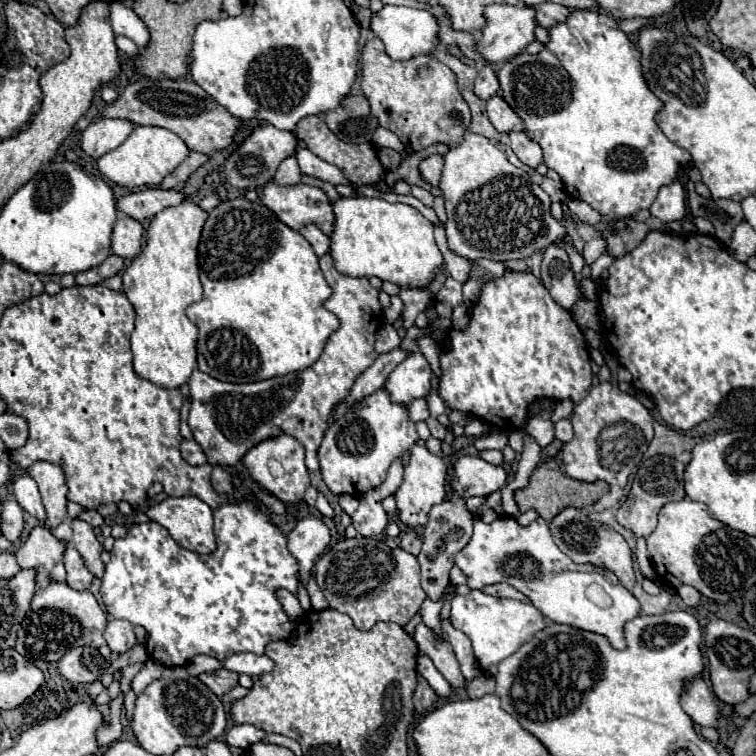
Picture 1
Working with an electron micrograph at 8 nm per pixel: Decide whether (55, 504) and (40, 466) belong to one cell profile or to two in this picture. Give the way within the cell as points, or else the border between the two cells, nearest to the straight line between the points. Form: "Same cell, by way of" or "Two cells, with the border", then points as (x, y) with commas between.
Same cell, by way of (53, 486)

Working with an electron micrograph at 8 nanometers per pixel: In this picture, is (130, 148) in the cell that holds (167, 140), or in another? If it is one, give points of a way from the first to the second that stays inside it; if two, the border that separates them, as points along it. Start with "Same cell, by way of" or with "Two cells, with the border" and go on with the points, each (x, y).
Same cell, by way of (149, 147)

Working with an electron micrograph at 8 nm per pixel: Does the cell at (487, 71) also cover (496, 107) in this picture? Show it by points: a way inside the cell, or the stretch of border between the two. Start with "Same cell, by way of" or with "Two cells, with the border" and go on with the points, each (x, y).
Two cells, with the border (486, 102), (489, 99), (491, 99), (493, 95), (498, 94)

